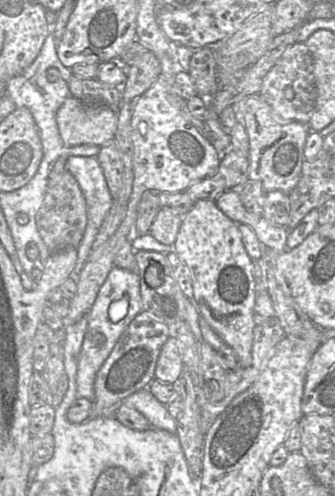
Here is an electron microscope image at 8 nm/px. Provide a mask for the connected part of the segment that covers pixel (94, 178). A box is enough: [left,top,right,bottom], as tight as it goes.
[66,156,112,282]

